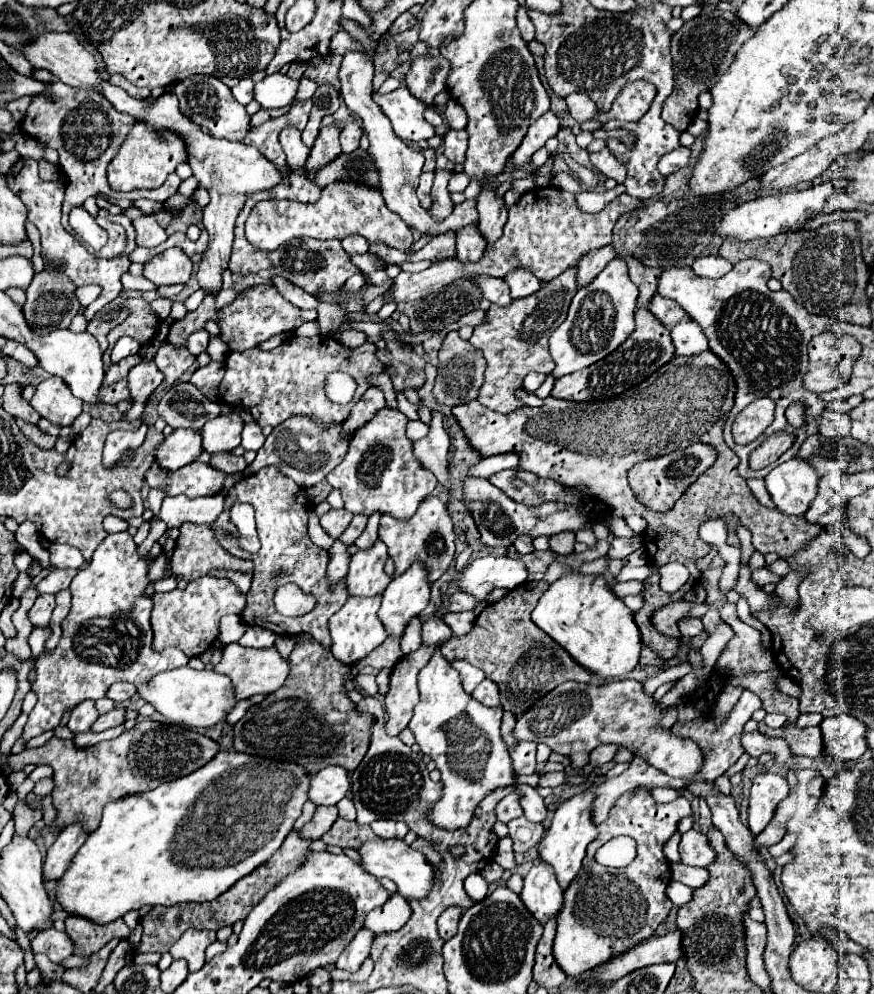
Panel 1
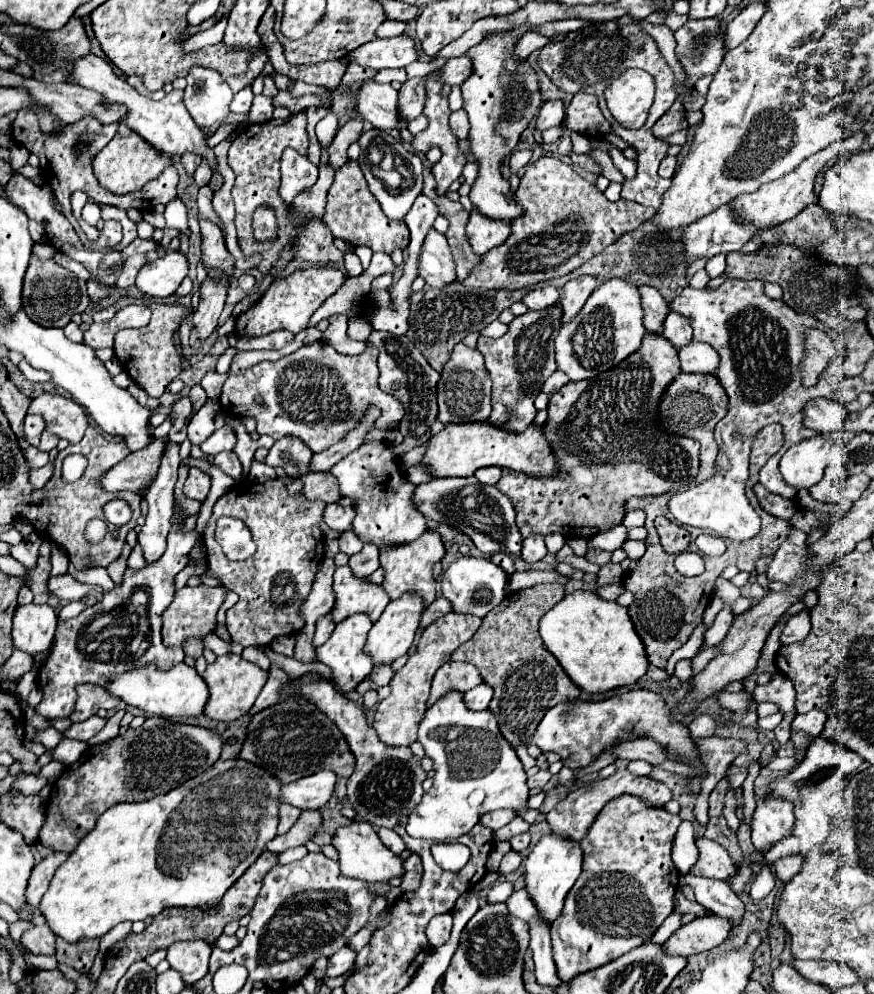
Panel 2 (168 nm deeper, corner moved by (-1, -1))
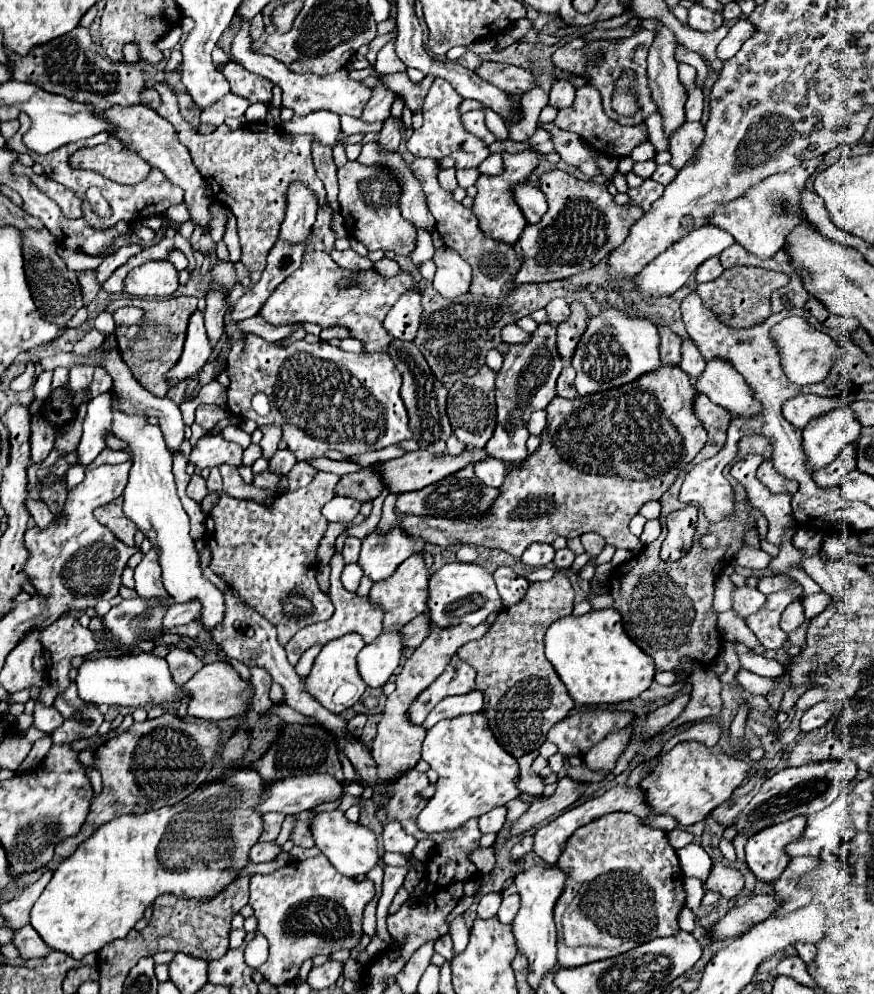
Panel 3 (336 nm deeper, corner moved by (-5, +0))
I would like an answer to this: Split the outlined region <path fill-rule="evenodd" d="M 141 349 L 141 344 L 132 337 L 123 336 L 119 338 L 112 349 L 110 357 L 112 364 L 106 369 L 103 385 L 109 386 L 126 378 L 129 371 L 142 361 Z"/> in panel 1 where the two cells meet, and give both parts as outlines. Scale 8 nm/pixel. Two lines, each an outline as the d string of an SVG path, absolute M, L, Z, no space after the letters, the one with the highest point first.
M123 336L118 339L117 343L115 343L115 347L112 349L111 353L111 363L115 364L124 357L129 357L130 355L140 354L140 350L142 349L141 344L137 342L137 340L132 337Z
M140 354L130 355L129 357L124 357L121 361L111 364L111 366L106 369L104 377L104 386L109 386L120 379L127 377L127 374L135 365L142 361Z

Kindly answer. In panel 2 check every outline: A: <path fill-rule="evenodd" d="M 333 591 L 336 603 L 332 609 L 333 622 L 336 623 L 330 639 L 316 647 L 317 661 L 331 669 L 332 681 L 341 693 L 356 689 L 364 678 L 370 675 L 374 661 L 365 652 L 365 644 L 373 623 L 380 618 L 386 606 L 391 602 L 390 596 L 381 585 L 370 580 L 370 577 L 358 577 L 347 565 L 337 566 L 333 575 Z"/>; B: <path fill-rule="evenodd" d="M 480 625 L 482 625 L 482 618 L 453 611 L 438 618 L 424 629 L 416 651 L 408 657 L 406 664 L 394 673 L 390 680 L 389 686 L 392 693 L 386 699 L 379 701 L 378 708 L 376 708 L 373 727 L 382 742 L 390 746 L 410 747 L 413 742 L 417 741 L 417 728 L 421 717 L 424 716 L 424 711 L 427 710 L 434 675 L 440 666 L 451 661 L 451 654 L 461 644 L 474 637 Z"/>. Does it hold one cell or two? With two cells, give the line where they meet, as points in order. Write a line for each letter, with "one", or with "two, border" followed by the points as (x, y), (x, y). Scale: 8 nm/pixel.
A: two, border (336, 623), (357, 611), (365, 612), (372, 623)
B: one

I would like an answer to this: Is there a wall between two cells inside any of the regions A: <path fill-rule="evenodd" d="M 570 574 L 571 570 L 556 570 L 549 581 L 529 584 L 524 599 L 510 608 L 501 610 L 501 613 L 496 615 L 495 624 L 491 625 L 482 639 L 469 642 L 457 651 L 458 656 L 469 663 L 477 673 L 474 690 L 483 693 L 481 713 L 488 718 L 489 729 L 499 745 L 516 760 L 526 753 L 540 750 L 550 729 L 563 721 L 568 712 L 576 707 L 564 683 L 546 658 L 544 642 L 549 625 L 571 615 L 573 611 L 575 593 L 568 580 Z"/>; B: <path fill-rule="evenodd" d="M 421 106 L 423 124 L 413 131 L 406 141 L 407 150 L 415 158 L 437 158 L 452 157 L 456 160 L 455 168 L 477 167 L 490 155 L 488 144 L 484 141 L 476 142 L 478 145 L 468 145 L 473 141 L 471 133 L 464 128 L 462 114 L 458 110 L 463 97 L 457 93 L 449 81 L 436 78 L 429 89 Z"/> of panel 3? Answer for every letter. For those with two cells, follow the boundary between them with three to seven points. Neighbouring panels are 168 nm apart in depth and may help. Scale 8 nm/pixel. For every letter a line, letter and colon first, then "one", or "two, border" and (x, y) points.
A: one
B: one

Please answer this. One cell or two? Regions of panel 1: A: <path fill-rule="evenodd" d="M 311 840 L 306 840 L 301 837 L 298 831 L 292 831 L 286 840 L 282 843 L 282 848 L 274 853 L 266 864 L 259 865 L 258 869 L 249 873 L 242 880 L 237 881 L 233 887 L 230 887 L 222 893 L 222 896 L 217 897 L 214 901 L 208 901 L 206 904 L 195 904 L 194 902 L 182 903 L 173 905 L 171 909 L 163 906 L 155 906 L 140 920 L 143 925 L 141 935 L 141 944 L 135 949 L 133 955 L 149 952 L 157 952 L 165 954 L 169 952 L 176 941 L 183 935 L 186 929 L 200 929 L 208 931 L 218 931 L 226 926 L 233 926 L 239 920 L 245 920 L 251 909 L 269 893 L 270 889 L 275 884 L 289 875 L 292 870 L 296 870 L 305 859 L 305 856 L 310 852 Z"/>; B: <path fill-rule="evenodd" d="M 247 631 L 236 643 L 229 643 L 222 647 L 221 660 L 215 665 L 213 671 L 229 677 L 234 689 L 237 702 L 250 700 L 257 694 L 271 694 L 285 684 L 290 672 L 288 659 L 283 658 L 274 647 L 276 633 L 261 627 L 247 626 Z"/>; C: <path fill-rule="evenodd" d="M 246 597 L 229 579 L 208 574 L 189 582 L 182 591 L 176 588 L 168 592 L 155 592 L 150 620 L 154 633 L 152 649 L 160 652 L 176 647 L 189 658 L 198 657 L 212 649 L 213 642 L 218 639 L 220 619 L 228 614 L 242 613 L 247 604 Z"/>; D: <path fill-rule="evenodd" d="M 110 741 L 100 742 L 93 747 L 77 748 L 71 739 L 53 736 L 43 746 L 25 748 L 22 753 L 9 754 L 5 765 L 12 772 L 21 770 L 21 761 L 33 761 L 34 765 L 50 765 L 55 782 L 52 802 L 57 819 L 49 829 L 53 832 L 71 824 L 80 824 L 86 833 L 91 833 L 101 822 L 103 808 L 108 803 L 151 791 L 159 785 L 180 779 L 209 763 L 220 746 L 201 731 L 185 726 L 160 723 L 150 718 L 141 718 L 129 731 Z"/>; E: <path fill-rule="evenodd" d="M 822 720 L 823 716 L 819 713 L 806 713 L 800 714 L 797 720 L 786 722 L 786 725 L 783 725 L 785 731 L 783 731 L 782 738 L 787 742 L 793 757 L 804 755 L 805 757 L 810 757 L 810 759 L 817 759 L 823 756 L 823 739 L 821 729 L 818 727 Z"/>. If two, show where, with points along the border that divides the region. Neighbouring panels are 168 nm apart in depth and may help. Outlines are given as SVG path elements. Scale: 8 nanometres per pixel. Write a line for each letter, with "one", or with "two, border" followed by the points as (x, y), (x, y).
A: one
B: two, border (238, 641), (245, 647), (269, 648), (273, 646)
C: one
D: one
E: two, border (796, 720), (795, 723), (800, 727), (817, 726)

